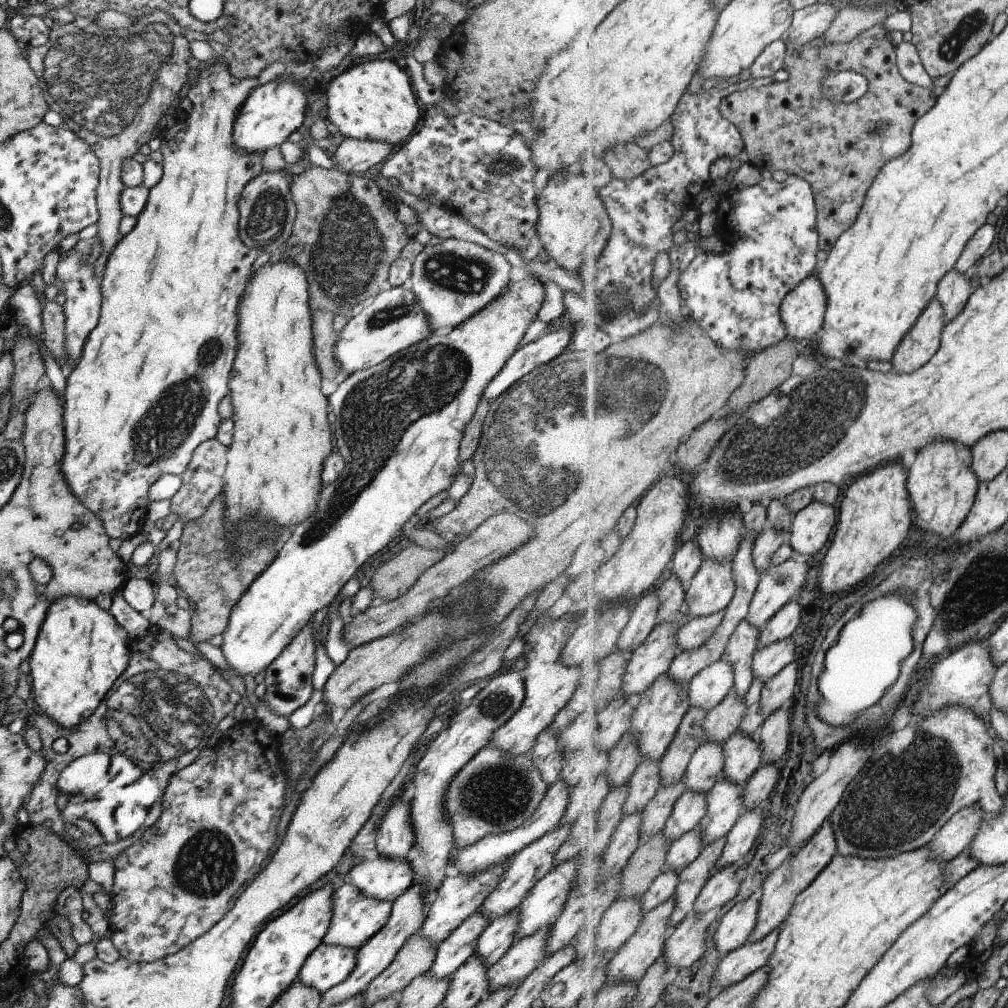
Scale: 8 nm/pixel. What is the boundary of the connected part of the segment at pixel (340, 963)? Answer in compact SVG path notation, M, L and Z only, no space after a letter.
M321 942L305 959L303 966L299 969L297 978L305 986L316 988L320 994L323 994L327 989L338 985L349 976L349 973L355 968L356 952L357 950L351 947L328 945Z

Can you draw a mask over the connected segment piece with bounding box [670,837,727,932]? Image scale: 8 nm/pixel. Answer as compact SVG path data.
M727 837L707 844L703 852L689 865L684 868L680 875L680 881L676 890L677 906L671 917L670 929L672 932L679 926L689 914L693 913L695 903L712 876L712 871L717 866L717 861L724 853Z

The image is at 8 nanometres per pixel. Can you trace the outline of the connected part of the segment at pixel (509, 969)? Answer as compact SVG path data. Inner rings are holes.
M549 926L513 941L501 958L488 968L488 992L504 986L517 988L520 982L545 958Z

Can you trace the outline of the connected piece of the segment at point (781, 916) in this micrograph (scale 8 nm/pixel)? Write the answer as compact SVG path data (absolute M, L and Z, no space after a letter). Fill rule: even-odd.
M827 819L823 826L808 840L808 844L805 844L797 854L789 854L781 865L766 878L761 890L762 896L757 928L749 941L764 939L777 927L781 927L790 916L797 897L815 882L820 872L829 866L829 863L837 854L839 852L836 832L831 819Z

